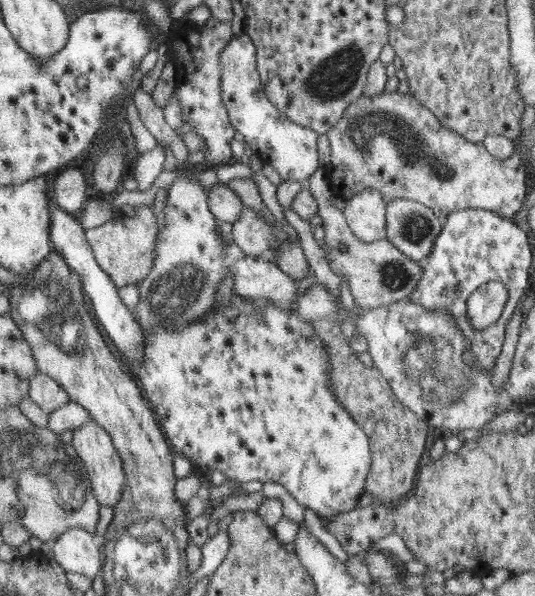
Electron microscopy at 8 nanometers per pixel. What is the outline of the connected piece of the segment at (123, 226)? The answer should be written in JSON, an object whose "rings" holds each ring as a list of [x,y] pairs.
{"rings":[[[138,206],[135,208],[135,216],[127,217],[119,212],[117,220],[112,220],[92,229],[85,230],[85,239],[93,249],[97,263],[102,270],[110,276],[117,287],[129,284],[139,284],[149,277],[153,270],[153,261],[156,258],[154,251],[157,250],[157,216],[153,212],[152,206]]]}

